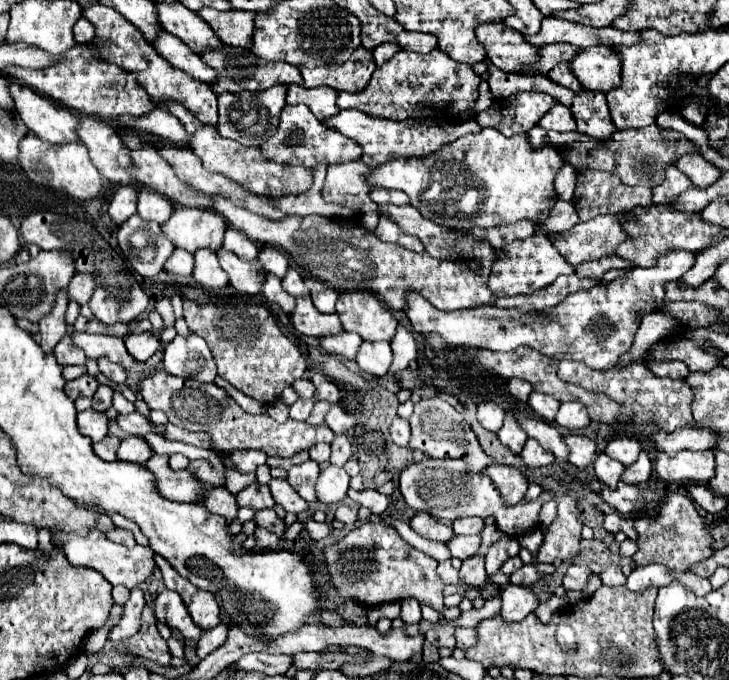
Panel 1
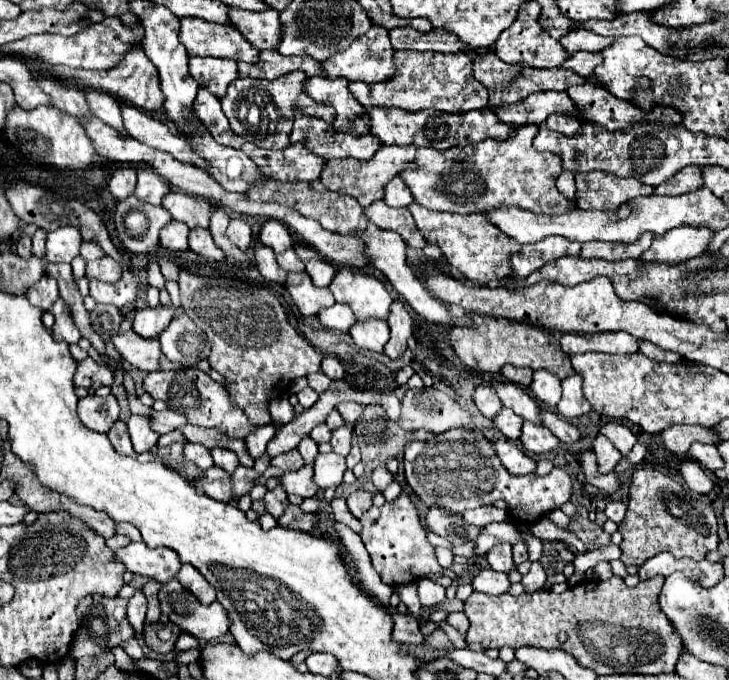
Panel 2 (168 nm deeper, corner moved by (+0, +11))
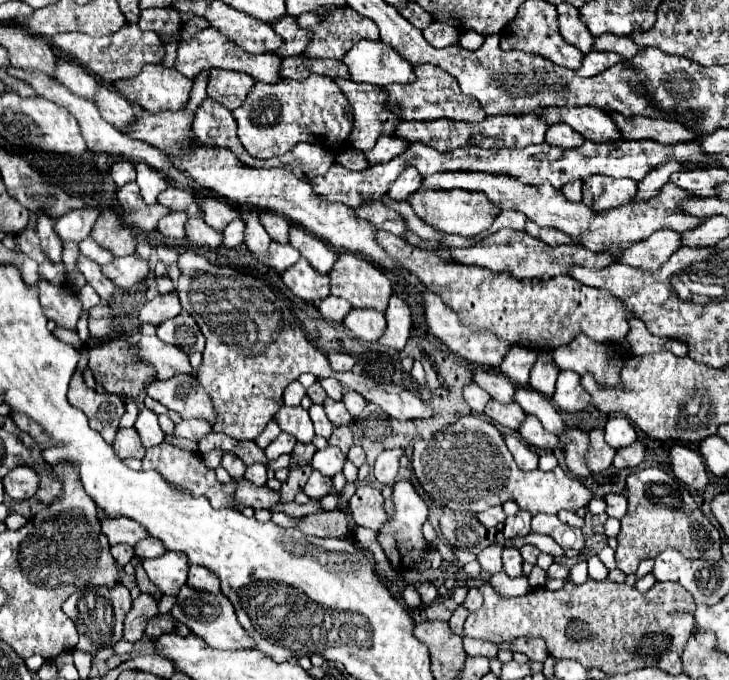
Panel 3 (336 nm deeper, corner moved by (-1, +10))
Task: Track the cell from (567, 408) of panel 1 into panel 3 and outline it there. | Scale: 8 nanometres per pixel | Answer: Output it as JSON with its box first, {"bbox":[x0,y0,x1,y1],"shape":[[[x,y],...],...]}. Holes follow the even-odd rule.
{"bbox":[552,370,590,412],"shape":[[[564,370],[558,376],[552,402],[564,412],[580,412],[590,402],[590,394],[580,386],[580,376],[576,372]]]}

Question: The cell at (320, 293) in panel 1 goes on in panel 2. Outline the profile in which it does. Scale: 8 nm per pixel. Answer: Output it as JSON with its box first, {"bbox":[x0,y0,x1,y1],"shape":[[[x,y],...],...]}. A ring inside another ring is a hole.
{"bbox":[295,243,335,287],"shape":[[[297,243],[295,253],[305,263],[305,271],[311,275],[313,283],[317,287],[329,287],[329,283],[335,275],[335,267],[329,265],[315,249],[309,249],[309,245],[305,245],[305,243]]]}

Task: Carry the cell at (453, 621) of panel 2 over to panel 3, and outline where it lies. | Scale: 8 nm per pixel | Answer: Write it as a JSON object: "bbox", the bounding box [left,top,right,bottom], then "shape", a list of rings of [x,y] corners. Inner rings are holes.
{"bbox":[450,606,468,636],"shape":[[[458,606],[456,610],[454,610],[454,614],[452,614],[452,618],[450,618],[450,628],[452,628],[452,632],[456,632],[456,634],[460,634],[462,636],[462,628],[464,628],[464,622],[466,622],[466,616],[468,616],[468,610],[464,610],[462,606]]]}

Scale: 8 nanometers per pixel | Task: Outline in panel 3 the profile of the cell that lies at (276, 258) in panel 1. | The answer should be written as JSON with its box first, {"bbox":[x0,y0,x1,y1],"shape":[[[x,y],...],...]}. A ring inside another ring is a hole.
{"bbox":[260,212,290,244],"shape":[[[262,212],[260,222],[262,222],[262,226],[266,228],[266,232],[270,234],[270,238],[274,242],[280,242],[280,244],[288,242],[290,222],[286,218],[282,218],[280,214],[274,214],[274,212]]]}

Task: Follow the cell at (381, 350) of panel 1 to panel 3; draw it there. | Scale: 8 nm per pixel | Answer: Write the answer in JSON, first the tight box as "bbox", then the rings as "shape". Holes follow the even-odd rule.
{"bbox":[344,310,386,342],"shape":[[[352,310],[344,318],[344,326],[354,332],[356,338],[364,342],[378,342],[386,330],[386,318],[374,310]]]}

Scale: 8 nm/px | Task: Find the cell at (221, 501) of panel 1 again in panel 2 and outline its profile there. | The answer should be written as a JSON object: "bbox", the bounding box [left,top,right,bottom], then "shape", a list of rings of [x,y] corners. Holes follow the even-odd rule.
{"bbox":[233,465,261,497],"shape":[[[239,465],[235,469],[235,473],[233,473],[233,489],[235,489],[235,495],[237,497],[247,495],[253,489],[253,485],[255,485],[253,479],[257,479],[257,477],[261,477],[261,473],[257,473],[253,467]]]}

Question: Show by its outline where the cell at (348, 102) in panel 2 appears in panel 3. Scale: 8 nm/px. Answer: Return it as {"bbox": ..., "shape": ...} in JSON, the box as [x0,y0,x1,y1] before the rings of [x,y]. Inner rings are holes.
{"bbox":[336,78,394,150],"shape":[[[336,78],[338,88],[352,106],[352,132],[350,144],[356,150],[370,150],[378,136],[390,136],[394,132],[394,114],[386,106],[386,92],[380,86],[354,82],[348,78]]]}

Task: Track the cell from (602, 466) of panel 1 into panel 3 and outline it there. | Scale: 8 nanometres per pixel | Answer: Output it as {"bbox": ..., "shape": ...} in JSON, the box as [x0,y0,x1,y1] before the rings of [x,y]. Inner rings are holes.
{"bbox":[588,428,616,472],"shape":[[[596,428],[590,432],[590,450],[588,450],[588,468],[592,472],[604,472],[606,468],[612,466],[612,458],[614,458],[616,450],[612,446],[606,444],[604,440],[604,430],[602,428]]]}

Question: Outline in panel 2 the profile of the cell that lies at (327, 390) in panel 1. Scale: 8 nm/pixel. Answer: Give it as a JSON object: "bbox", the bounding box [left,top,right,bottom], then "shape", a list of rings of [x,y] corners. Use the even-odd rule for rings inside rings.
{"bbox":[321,355,345,379],"shape":[[[331,355],[323,359],[321,371],[323,371],[327,377],[331,377],[331,379],[343,379],[343,375],[345,375],[343,363],[341,363],[337,357],[331,357]]]}

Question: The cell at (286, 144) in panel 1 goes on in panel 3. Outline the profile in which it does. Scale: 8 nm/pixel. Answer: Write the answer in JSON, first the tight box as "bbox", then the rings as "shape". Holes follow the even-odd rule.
{"bbox":[364,136,408,164],"shape":[[[380,136],[376,146],[366,150],[364,156],[368,160],[368,164],[382,164],[388,162],[390,158],[402,154],[402,150],[406,150],[408,142],[402,142],[402,138],[394,138],[394,136]]]}

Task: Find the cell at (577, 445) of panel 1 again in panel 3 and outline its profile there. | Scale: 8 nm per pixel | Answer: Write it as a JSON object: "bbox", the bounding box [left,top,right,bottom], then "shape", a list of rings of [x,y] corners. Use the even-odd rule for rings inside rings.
{"bbox":[514,388,566,436],"shape":[[[518,388],[518,396],[514,398],[520,408],[526,412],[526,414],[532,414],[536,416],[544,430],[556,434],[556,436],[562,436],[566,432],[566,424],[562,422],[558,410],[550,404],[548,398],[544,398],[542,394],[538,394],[536,390],[530,390],[530,388]]]}

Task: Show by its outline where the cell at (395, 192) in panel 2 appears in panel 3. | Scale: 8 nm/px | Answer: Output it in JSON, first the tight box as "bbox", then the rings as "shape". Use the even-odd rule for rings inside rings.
{"bbox":[388,168,422,200],"shape":[[[406,168],[402,176],[396,178],[394,186],[388,190],[388,196],[392,200],[408,200],[414,192],[418,192],[418,186],[422,184],[422,176],[414,168]]]}

